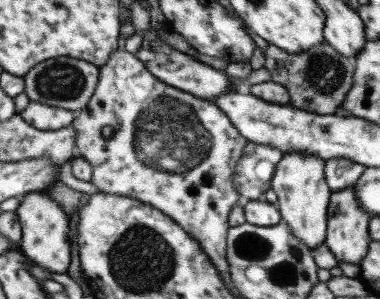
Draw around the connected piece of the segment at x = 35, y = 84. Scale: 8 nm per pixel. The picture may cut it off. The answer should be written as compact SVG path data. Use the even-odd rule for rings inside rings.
M67 56L52 57L40 61L22 78L23 93L30 101L43 102L45 105L55 106L77 112L91 97L98 80L98 67L86 61Z

